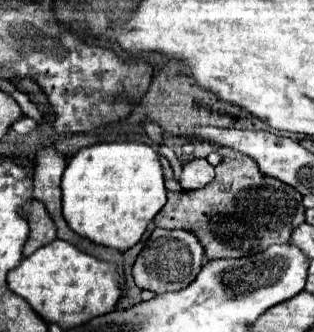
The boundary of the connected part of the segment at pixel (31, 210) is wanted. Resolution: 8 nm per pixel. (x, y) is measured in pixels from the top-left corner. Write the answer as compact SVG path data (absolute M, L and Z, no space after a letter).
M32 200L30 204L26 204L26 222L30 228L30 236L28 236L22 252L24 252L24 256L30 256L32 252L50 244L56 238L56 226L54 226L52 218L48 216L44 204L38 200Z

